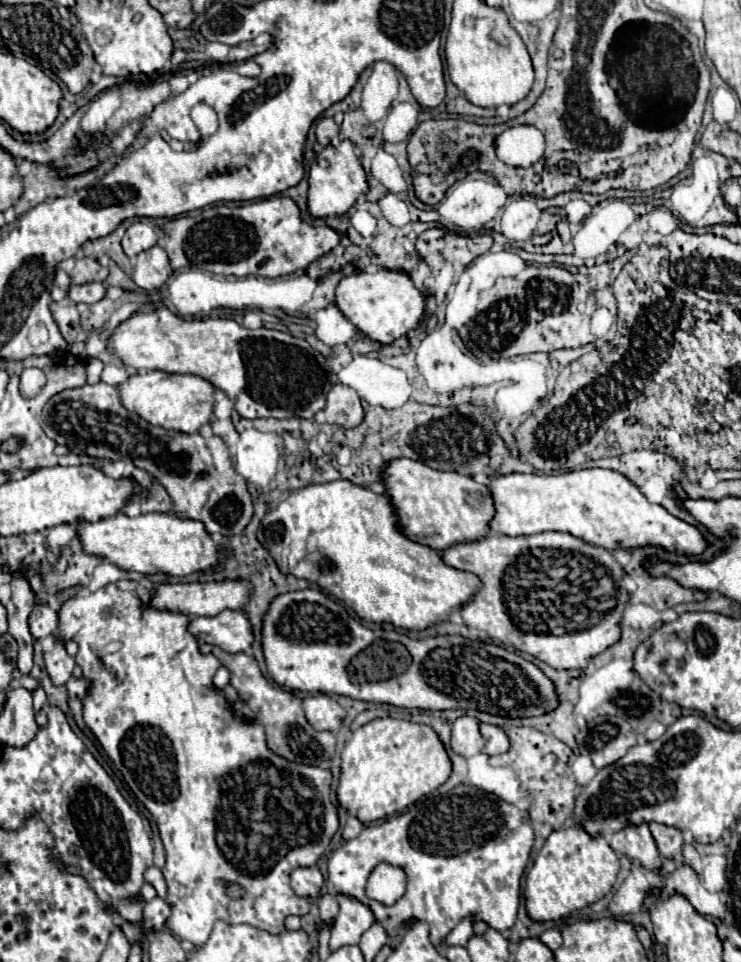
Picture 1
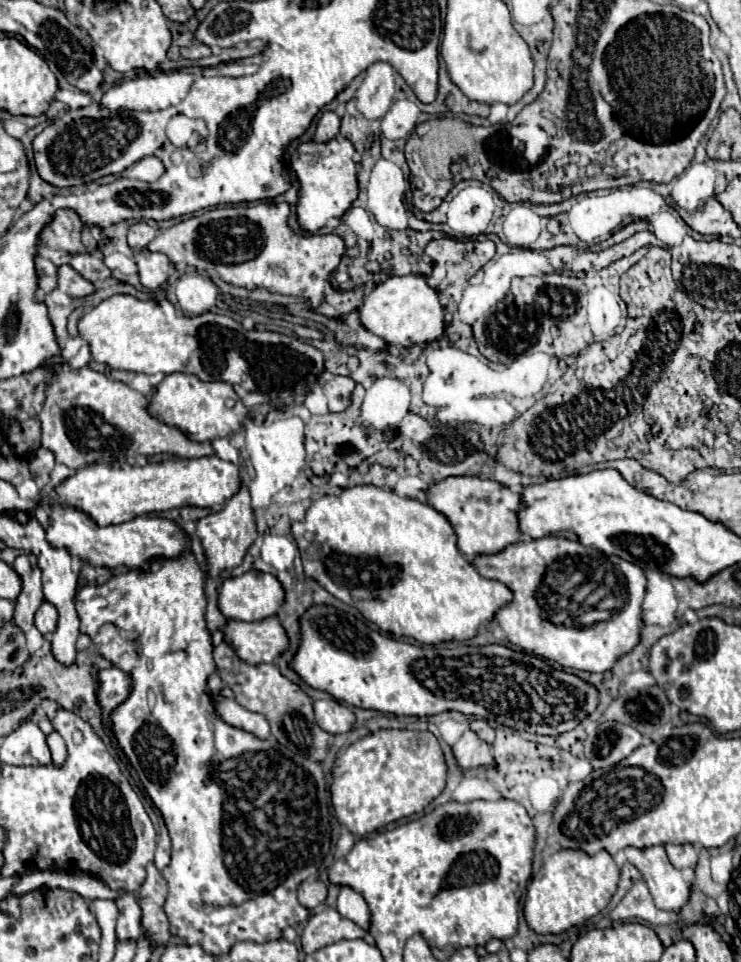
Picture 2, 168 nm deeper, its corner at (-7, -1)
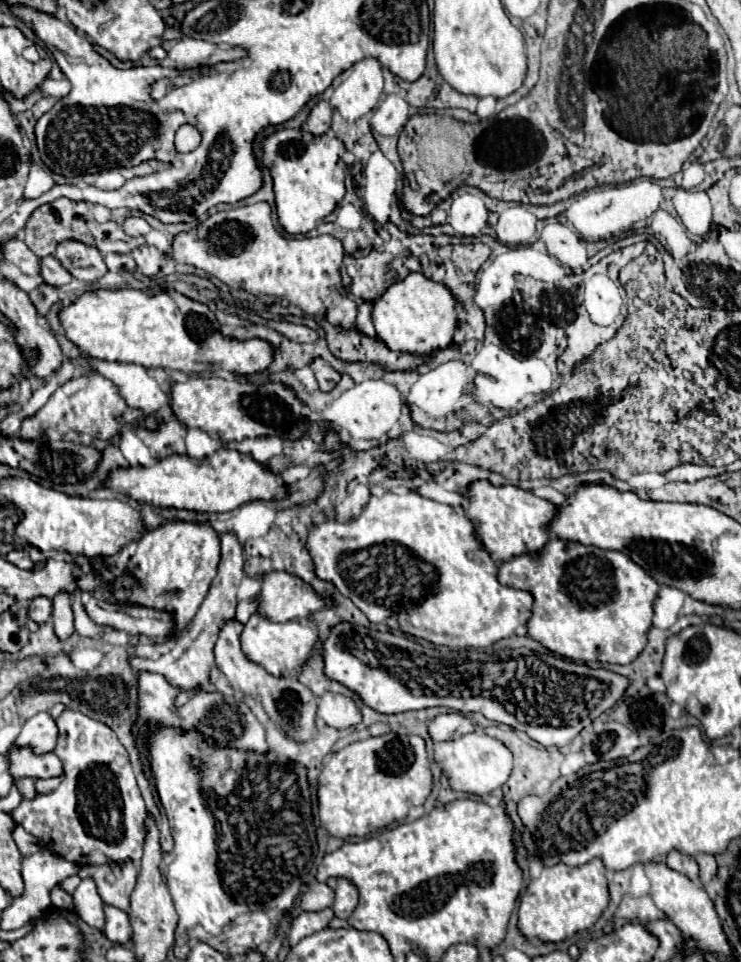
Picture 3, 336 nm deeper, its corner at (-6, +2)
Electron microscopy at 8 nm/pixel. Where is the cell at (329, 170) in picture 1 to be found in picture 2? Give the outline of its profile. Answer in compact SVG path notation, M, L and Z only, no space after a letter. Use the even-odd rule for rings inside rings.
M332 138L330 142L304 142L290 154L290 170L294 172L300 190L296 202L298 224L306 232L318 232L330 218L342 218L350 204L358 198L356 162L352 160L354 146L346 138Z

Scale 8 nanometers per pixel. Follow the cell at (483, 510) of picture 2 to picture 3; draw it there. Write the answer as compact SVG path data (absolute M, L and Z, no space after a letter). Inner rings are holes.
M485 479L469 483L463 497L467 499L467 505L463 509L467 517L475 523L475 537L497 563L509 561L511 557L523 553L537 555L547 543L547 525L555 513L555 505L551 501L541 499L531 491L525 491L515 485L495 487Z

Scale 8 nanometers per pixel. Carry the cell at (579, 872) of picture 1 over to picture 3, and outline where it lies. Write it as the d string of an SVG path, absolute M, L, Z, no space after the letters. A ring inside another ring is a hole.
M591 859L589 863L579 865L579 867L567 867L565 863L557 863L555 867L545 867L543 873L527 885L523 897L519 899L519 929L521 929L521 933L527 939L537 937L541 941L557 943L557 941L569 939L577 931L589 929L601 917L601 913L605 911L605 907L609 903L609 889L607 889L605 873L607 873L607 869L603 867L601 859Z

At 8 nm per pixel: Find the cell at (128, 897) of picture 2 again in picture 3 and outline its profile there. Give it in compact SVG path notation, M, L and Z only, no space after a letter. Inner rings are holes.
M133 863L125 865L87 865L79 869L79 877L91 877L97 885L101 899L107 905L119 907L121 911L129 913L129 895L135 889L137 867Z

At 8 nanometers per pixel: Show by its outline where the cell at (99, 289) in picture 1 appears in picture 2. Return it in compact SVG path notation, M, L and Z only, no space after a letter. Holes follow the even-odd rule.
M64 264L58 266L58 290L72 298L84 298L94 292L94 286L84 280L76 270L72 270L72 266Z

